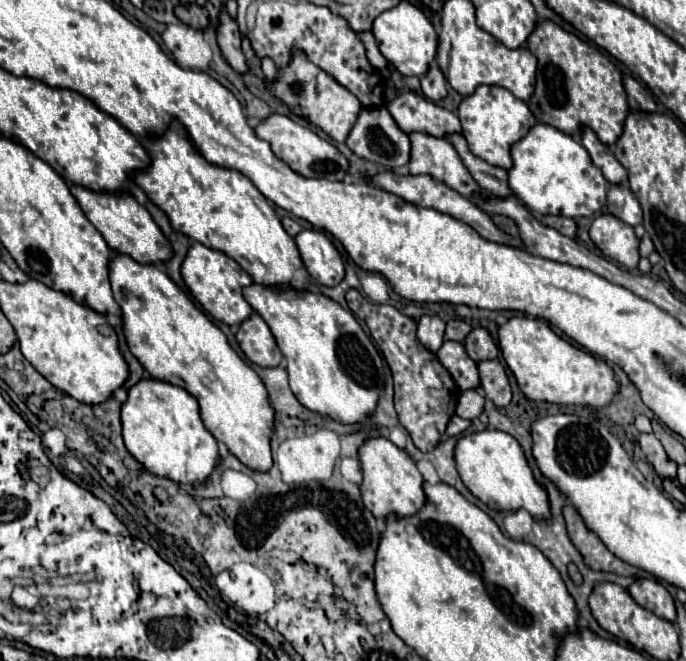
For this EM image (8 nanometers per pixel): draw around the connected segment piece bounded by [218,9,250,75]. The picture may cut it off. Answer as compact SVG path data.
M226 9L222 11L220 15L220 27L218 27L218 45L222 49L222 55L224 59L230 63L230 67L238 73L248 73L248 63L246 63L246 57L242 53L242 47L240 47L240 31L238 31L238 25L234 19L228 17Z

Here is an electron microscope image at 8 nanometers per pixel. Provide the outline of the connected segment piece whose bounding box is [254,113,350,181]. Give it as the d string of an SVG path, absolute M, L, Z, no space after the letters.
M274 113L268 119L264 119L254 131L260 139L270 143L270 147L278 159L286 161L296 173L300 173L304 177L318 177L318 179L322 177L322 179L330 179L330 181L344 181L344 177L348 175L348 167L350 167L348 159L332 143L318 137L312 129L294 123L290 117Z

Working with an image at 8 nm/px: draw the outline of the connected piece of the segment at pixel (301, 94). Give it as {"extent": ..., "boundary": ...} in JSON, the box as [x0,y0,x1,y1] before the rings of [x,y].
{"extent":[272,51,362,143],"boundary":[[[294,51],[292,63],[276,77],[276,81],[272,83],[272,93],[290,109],[300,109],[314,125],[318,125],[322,131],[326,131],[332,139],[340,143],[346,141],[346,135],[350,135],[350,127],[354,127],[362,111],[362,105],[350,91],[338,85],[326,71],[314,67],[300,51]]]}

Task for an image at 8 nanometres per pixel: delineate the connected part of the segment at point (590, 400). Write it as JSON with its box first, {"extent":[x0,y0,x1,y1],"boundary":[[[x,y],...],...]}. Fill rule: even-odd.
{"extent":[498,317,618,407],"boundary":[[[512,317],[498,329],[498,345],[502,357],[510,371],[514,373],[520,391],[534,401],[548,401],[558,405],[590,405],[590,407],[604,407],[612,401],[618,391],[618,383],[614,379],[614,371],[608,367],[604,359],[596,359],[592,353],[574,347],[566,339],[558,337],[546,321],[530,319],[530,317]]]}

